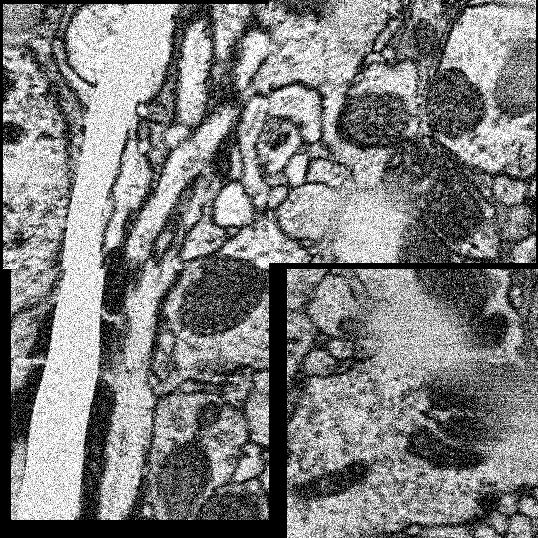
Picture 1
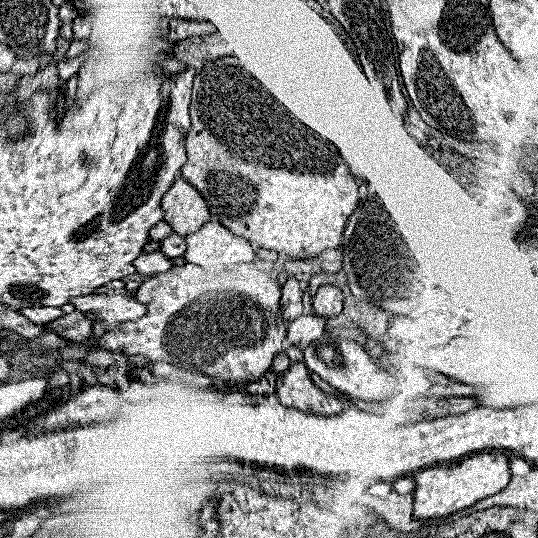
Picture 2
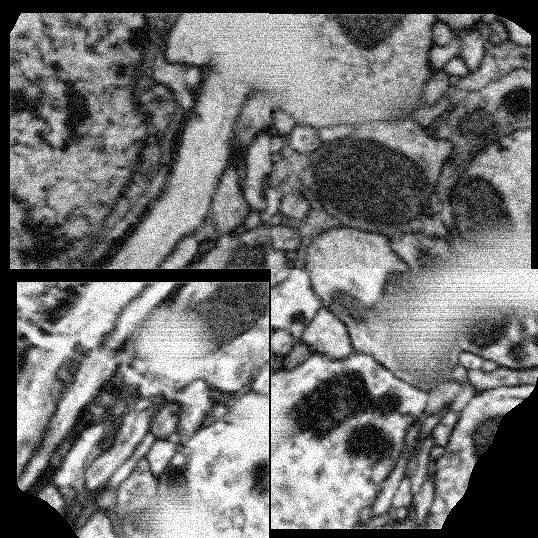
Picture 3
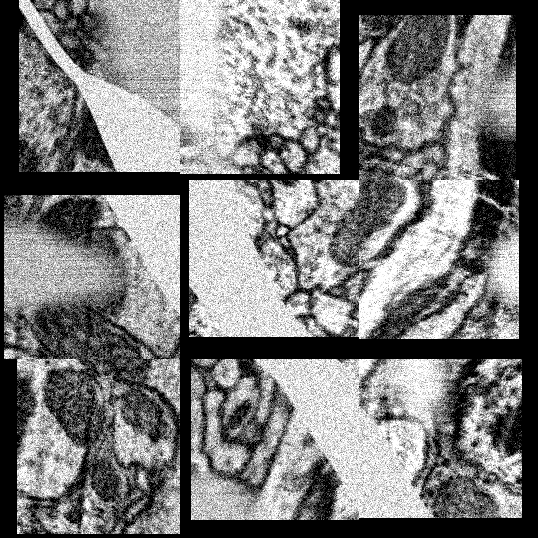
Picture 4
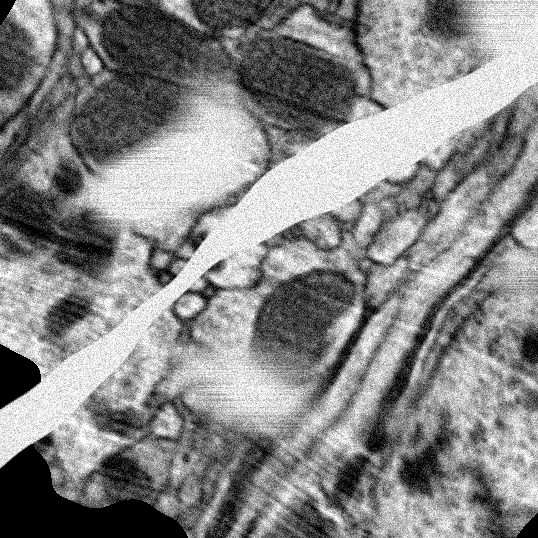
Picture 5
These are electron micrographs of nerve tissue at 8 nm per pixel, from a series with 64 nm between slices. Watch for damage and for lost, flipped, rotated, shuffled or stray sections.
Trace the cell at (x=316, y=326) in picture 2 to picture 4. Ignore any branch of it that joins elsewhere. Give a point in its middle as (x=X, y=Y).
(x=241, y=404)

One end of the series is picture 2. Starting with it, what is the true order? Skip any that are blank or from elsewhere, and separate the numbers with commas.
2, 3, 5, 1, 4

